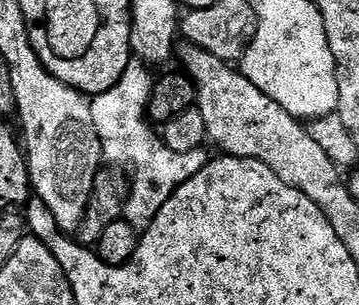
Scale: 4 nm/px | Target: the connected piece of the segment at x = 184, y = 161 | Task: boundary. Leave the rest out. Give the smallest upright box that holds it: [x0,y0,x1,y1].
[89,57,191,232]

